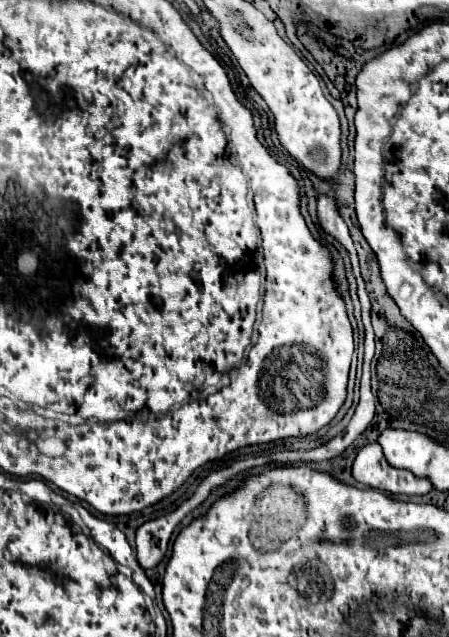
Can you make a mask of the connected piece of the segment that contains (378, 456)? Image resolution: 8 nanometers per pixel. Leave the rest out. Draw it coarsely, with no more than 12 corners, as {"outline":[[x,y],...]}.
{"outline":[[377,442],[359,450],[353,478],[387,494],[433,486],[393,468]]}

